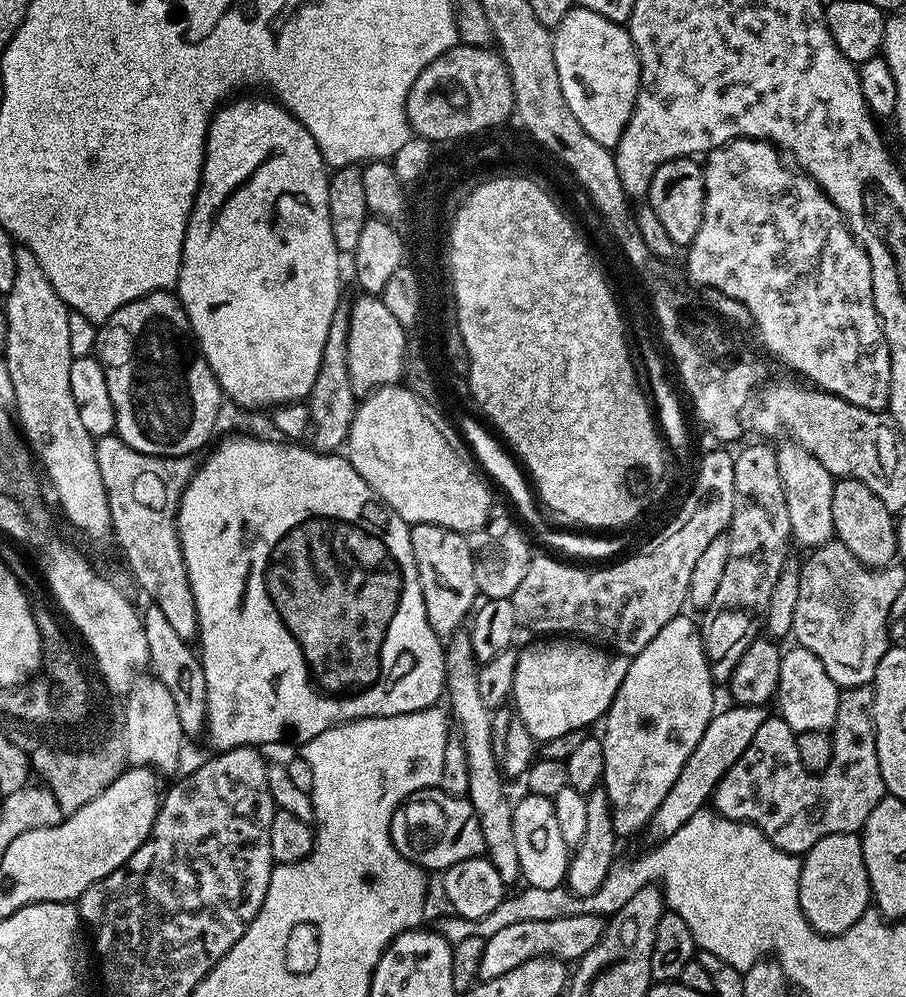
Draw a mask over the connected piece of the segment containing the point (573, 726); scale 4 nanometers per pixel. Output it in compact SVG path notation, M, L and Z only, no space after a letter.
M584 638L537 640L537 644L519 649L510 700L526 730L537 742L545 742L570 730L587 729L607 713L622 686L622 678L626 678L629 657Z

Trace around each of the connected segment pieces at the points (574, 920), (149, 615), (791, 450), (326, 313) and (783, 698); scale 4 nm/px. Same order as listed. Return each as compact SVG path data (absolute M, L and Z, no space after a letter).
M592 912L574 914L554 918L546 922L514 922L514 926L502 926L495 934L484 941L482 958L478 962L477 981L498 978L501 974L510 974L514 966L522 962L530 962L530 958L539 956L553 956L556 960L565 962L579 962L598 942L604 933L606 920L603 916L595 916Z
M148 606L148 609L143 609L142 619L146 630L146 650L151 675L161 680L166 690L170 690L170 695L174 697L174 706L178 710L178 723L181 724L185 737L203 737L208 722L206 718L208 699L206 698L206 674L204 667L200 664L199 655L189 641L178 638L176 631L170 627L170 621L163 616L162 610Z
M788 438L785 444L775 445L778 458L778 475L782 477L782 490L786 494L786 510L790 513L790 530L793 541L805 550L821 548L833 539L834 533L834 477L810 450Z
M256 94L237 95L235 98L229 99L227 102L221 104L217 108L216 113L212 115L212 121L208 127L208 137L204 143L204 168L200 172L200 188L196 192L196 201L192 204L192 213L188 219L188 229L184 235L184 249L182 250L182 262L180 263L180 277L178 278L174 291L180 297L182 306L186 310L188 320L192 324L192 333L196 335L196 343L200 345L200 353L206 358L206 362L218 382L221 393L227 399L229 396L240 408L265 408L265 410L271 410L278 404L295 404L303 401L310 394L310 390L314 386L314 378L318 378L318 366L322 362L322 346L326 346L326 334L330 330L330 322L334 318L338 305L341 303L340 260L342 260L342 254L336 249L334 230L330 226L330 206L328 205L330 169L324 163L322 154L318 150L318 146L314 142L310 130L306 130L306 126L302 126L302 122L298 118L294 118L292 113L275 99L269 98L267 95L264 95L265 97L252 95Z
M799 646L785 651L782 655L782 670L778 674L778 686L774 697L774 705L779 719L790 726L794 733L806 730L822 730L828 732L835 728L838 718L838 702L842 689L826 674L826 666L822 666L818 654Z

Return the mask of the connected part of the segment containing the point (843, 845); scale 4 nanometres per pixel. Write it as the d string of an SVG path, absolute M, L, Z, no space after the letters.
M855 832L830 834L822 838L809 852L803 853L800 865L800 909L815 932L823 936L837 936L862 914L869 911L872 884L868 881L862 839Z

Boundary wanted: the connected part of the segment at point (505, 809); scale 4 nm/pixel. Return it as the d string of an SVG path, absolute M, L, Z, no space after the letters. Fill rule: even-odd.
M459 630L447 637L444 649L444 691L446 708L451 723L458 731L458 738L466 750L466 766L470 770L468 799L478 814L478 826L482 826L482 838L486 857L491 862L504 885L512 886L521 879L518 866L518 849L514 842L514 804L508 801L508 792L504 789L506 777L500 771L500 762L494 758L490 744L490 720L492 713L484 703L478 691L478 670L480 664L474 654L468 632ZM448 700L448 704L447 704Z

